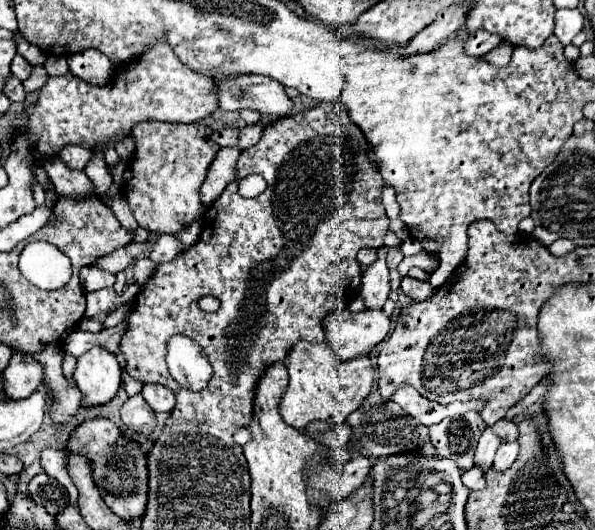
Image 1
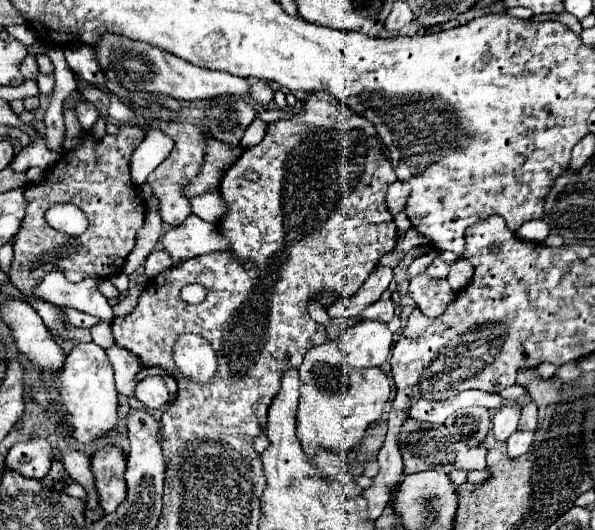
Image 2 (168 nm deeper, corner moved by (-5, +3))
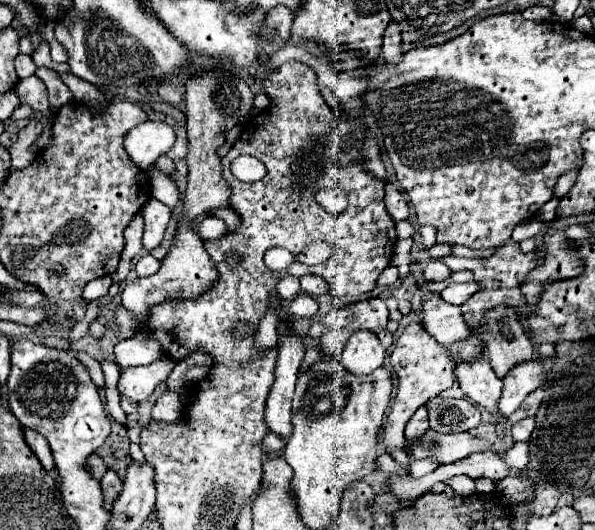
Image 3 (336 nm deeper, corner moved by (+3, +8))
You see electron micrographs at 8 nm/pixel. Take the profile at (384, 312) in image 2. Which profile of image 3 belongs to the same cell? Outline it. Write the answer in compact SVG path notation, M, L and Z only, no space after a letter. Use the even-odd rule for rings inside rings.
M369 299L349 305L345 309L335 309L327 313L321 323L327 331L321 335L321 351L339 361L339 353L343 353L343 345L351 333L359 329L367 329L371 333L379 333L389 323L389 309L383 299Z

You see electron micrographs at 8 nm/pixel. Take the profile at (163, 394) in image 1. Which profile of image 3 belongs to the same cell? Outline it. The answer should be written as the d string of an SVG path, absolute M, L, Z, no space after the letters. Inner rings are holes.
M161 357L159 361L147 365L147 367L131 367L125 369L117 381L119 395L125 395L137 403L149 399L149 395L155 391L159 383L163 383L177 361L171 361L167 357Z

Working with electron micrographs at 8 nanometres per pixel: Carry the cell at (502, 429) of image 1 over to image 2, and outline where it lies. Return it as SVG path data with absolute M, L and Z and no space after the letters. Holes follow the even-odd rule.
M527 402L521 410L517 430L535 430L535 426L537 426L537 406L533 402Z

